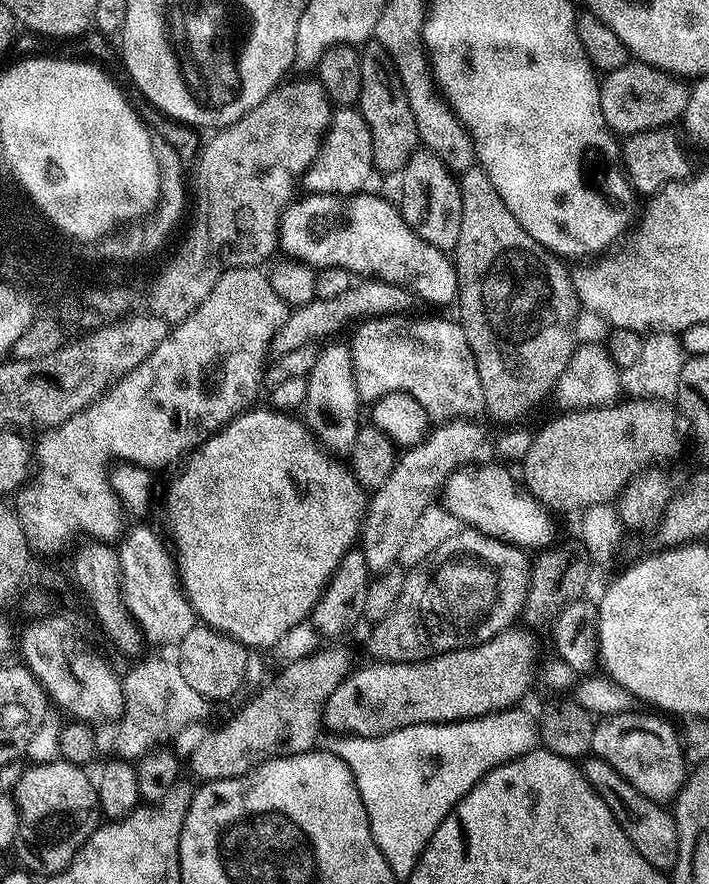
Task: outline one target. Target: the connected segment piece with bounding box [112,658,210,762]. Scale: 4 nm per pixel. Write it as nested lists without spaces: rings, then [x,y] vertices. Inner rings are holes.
[[[150,658],[142,661],[137,661],[138,664],[121,677],[124,710],[112,736],[115,755],[131,762],[150,752],[158,744],[156,742],[173,729],[204,717],[210,708],[205,697],[188,685],[175,659]]]

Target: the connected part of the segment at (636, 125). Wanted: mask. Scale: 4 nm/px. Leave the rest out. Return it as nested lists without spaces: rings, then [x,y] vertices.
[[[629,62],[626,66],[618,66],[618,70],[603,73],[599,85],[604,125],[620,138],[655,128],[668,128],[683,117],[688,105],[689,85],[671,72],[649,64]]]

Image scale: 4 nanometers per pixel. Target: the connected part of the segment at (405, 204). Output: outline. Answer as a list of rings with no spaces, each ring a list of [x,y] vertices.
[[[417,150],[406,161],[399,176],[398,207],[404,221],[411,226],[414,234],[430,242],[430,246],[441,248],[446,254],[451,253],[458,242],[458,230],[462,230],[462,194],[453,173],[434,153]]]

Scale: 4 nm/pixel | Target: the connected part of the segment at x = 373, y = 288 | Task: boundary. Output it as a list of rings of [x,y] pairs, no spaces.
[[[371,278],[357,279],[352,288],[345,290],[343,294],[325,300],[314,299],[309,304],[295,307],[289,311],[284,317],[282,326],[278,326],[272,339],[271,355],[279,358],[290,354],[290,350],[298,350],[298,346],[327,341],[332,338],[327,338],[327,336],[342,331],[347,324],[355,325],[357,322],[373,318],[391,318],[407,313],[409,311],[407,308],[412,303],[414,303],[413,297],[403,288]]]

